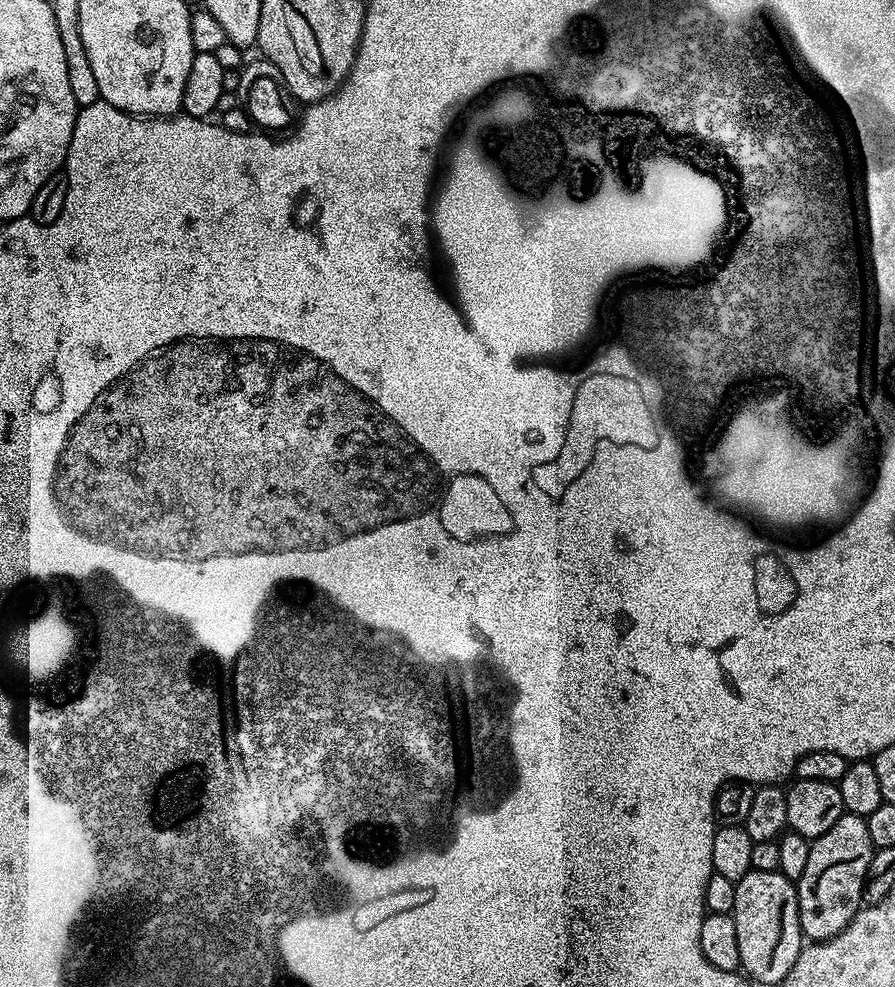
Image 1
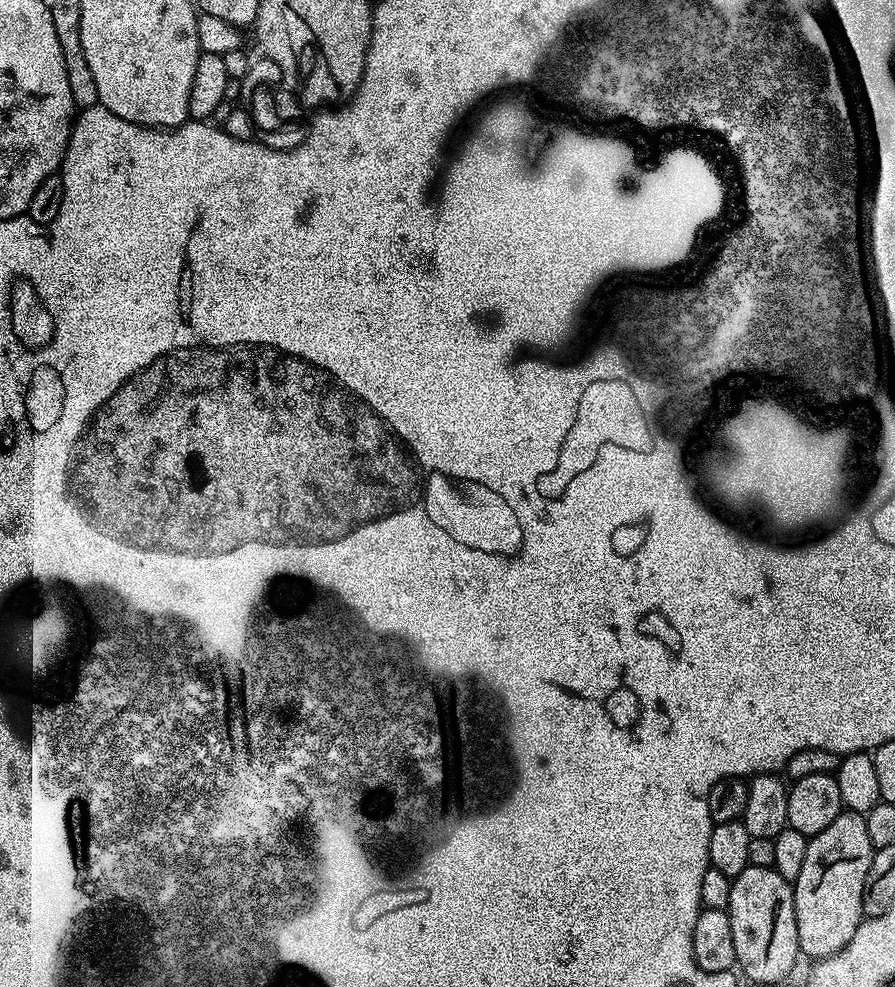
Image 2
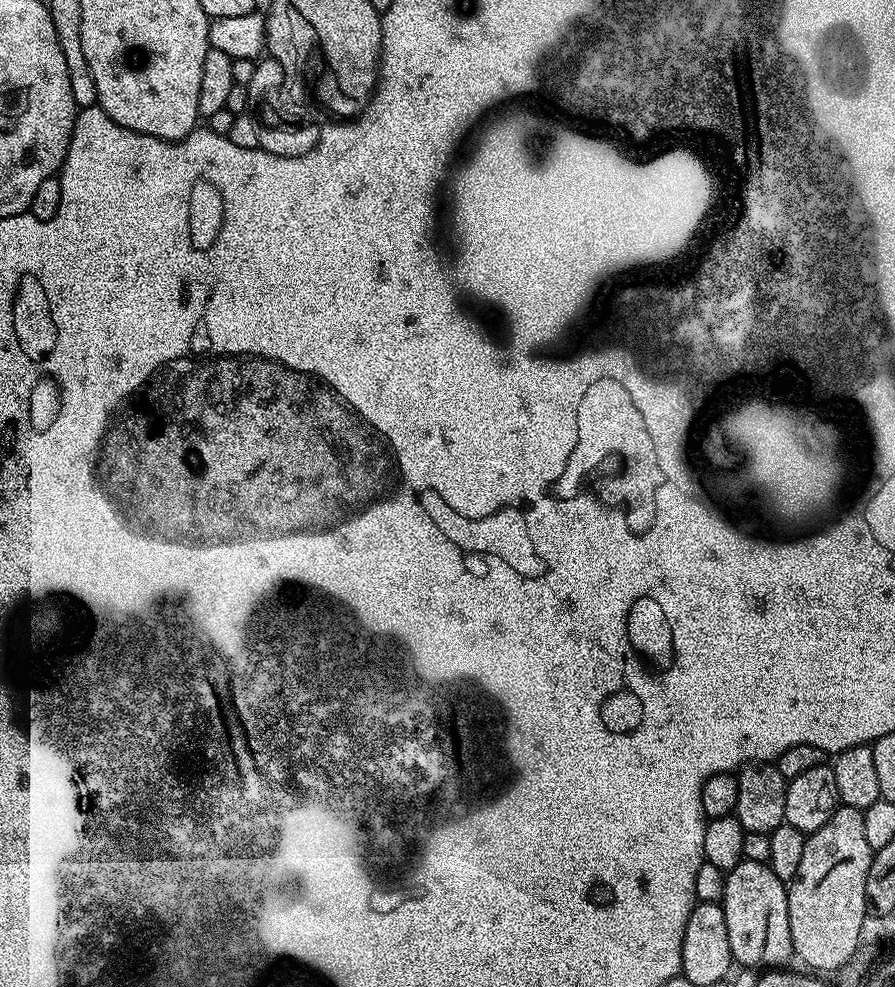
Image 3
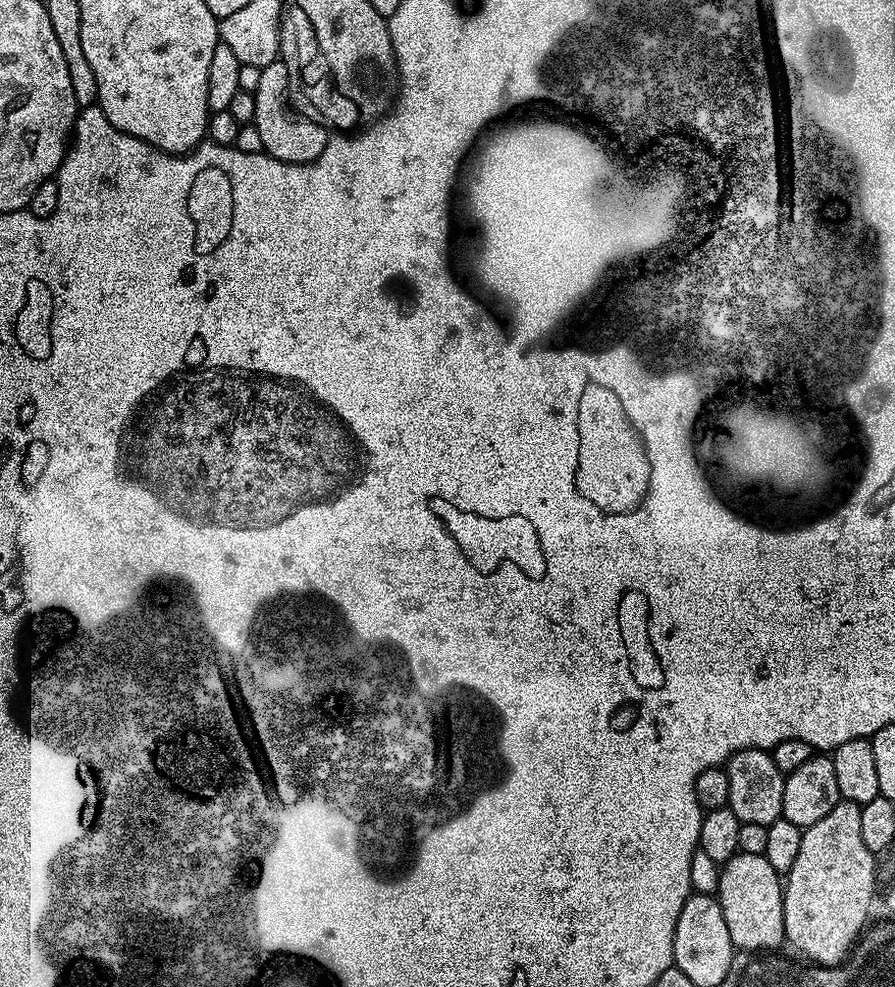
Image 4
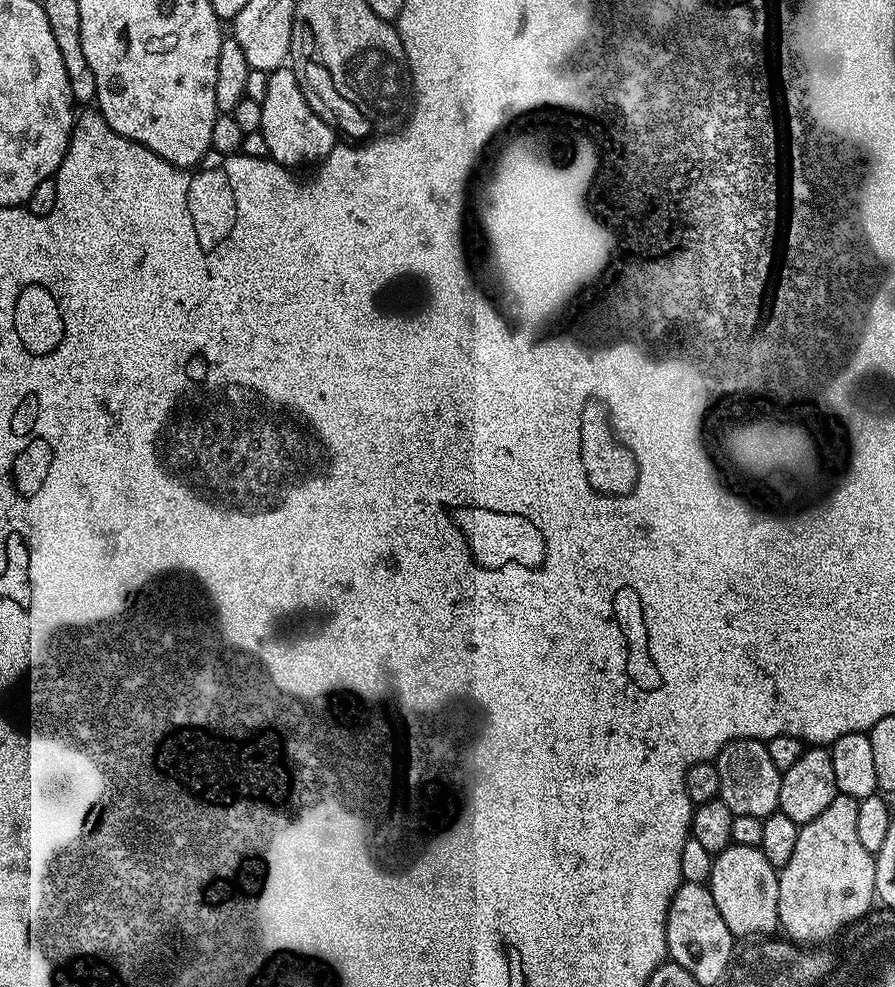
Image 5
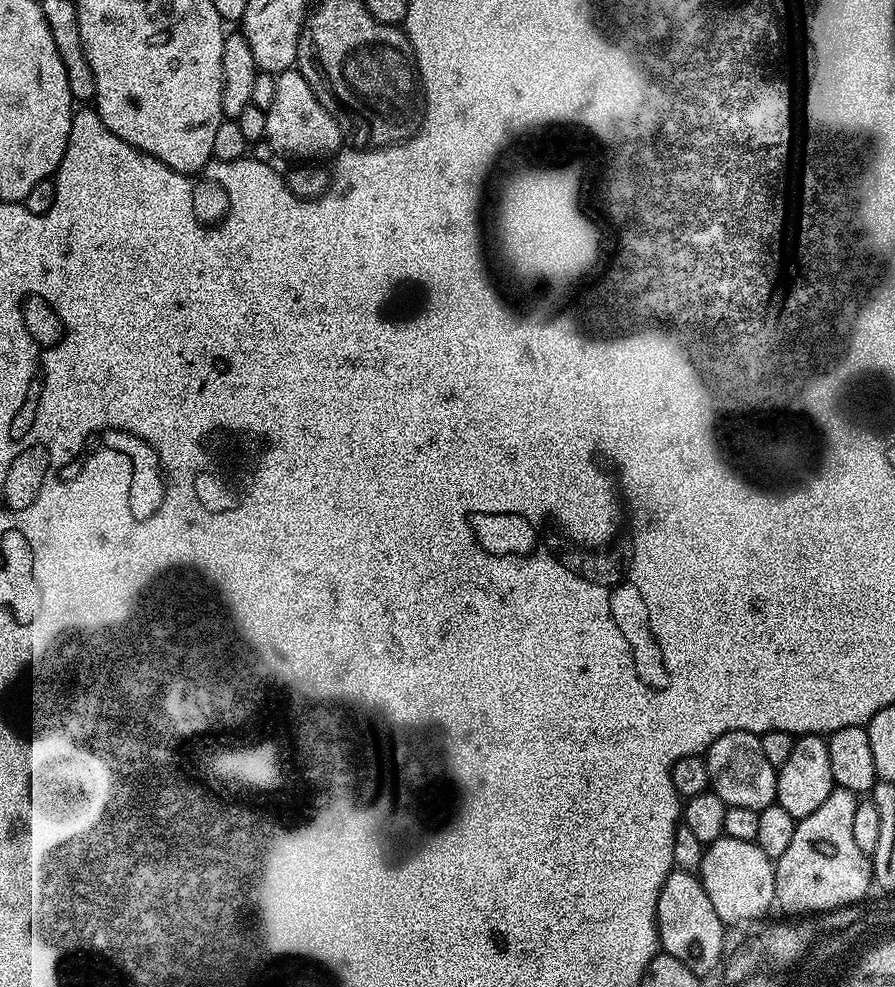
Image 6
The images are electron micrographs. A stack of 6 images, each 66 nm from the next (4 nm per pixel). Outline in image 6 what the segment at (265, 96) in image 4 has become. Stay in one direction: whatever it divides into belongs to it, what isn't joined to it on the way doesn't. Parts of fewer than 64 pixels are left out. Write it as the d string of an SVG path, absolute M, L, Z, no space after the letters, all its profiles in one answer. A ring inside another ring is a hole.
M299 69L285 70L276 79L272 104L265 109L265 143L269 144L272 151L290 156L293 160L326 160L329 155L329 158L335 155L340 150L336 145L336 130L341 127L339 120L318 102Z

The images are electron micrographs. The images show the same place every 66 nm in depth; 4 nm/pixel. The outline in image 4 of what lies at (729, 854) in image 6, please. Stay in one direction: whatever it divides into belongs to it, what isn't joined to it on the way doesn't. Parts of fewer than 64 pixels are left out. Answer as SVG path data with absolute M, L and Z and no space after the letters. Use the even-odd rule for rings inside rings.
M737 852L730 857L720 869L720 891L718 899L722 906L722 918L726 918L726 927L730 930L733 949L740 950L745 948L748 952L754 954L768 954L779 944L785 943L784 938L784 885L782 883L781 873L766 862L766 858L758 854L746 854Z

